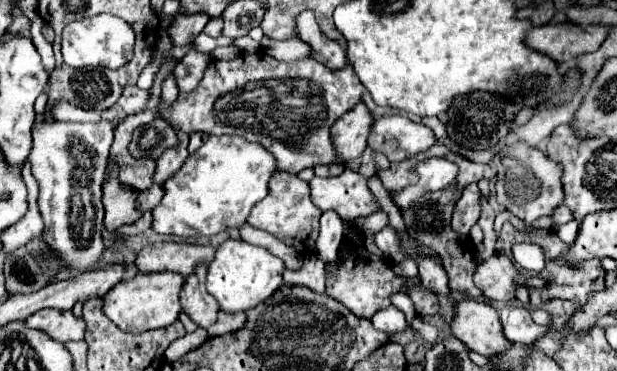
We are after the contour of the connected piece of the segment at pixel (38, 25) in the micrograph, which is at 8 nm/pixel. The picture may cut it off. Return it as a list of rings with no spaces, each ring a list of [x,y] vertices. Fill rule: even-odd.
[[[38,17],[31,22],[31,38],[33,44],[36,46],[36,49],[44,62],[44,67],[48,69],[48,73],[50,74],[55,67],[55,58],[52,45],[46,41],[41,33],[43,19]]]

